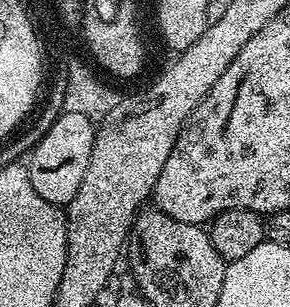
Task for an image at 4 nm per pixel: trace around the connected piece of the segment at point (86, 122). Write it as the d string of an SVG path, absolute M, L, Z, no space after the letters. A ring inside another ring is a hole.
M88 111L64 112L53 117L43 135L37 137L36 144L27 153L29 181L35 194L58 206L68 206L79 191L83 174L87 174L87 162L91 162L91 146L97 137L95 120L88 116Z

